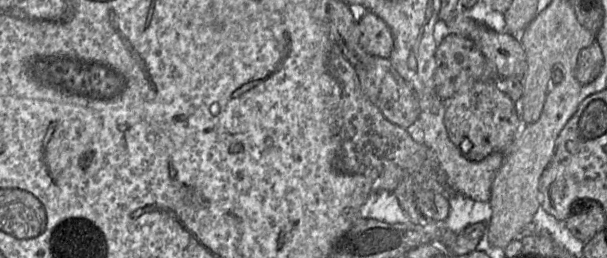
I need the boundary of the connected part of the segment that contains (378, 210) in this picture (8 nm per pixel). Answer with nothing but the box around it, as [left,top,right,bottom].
[360,190,411,224]

